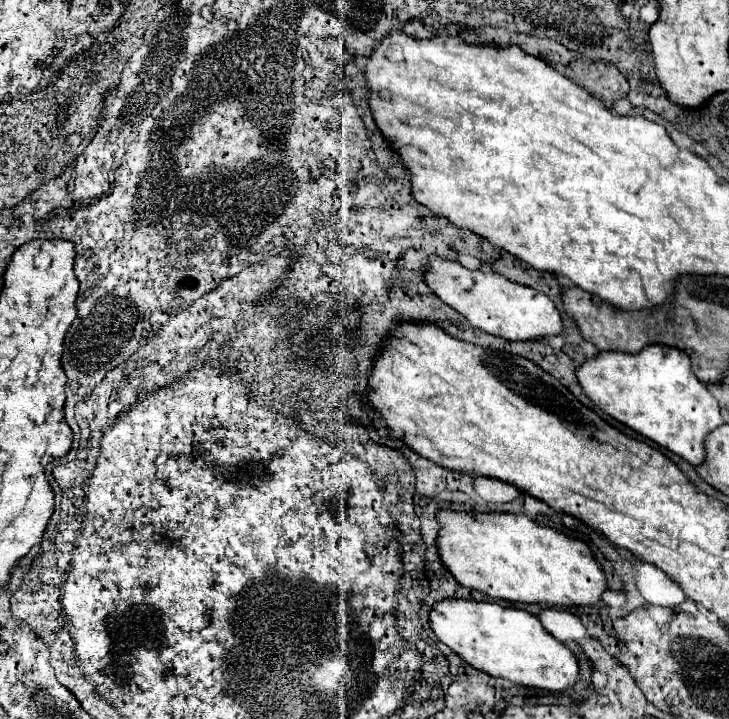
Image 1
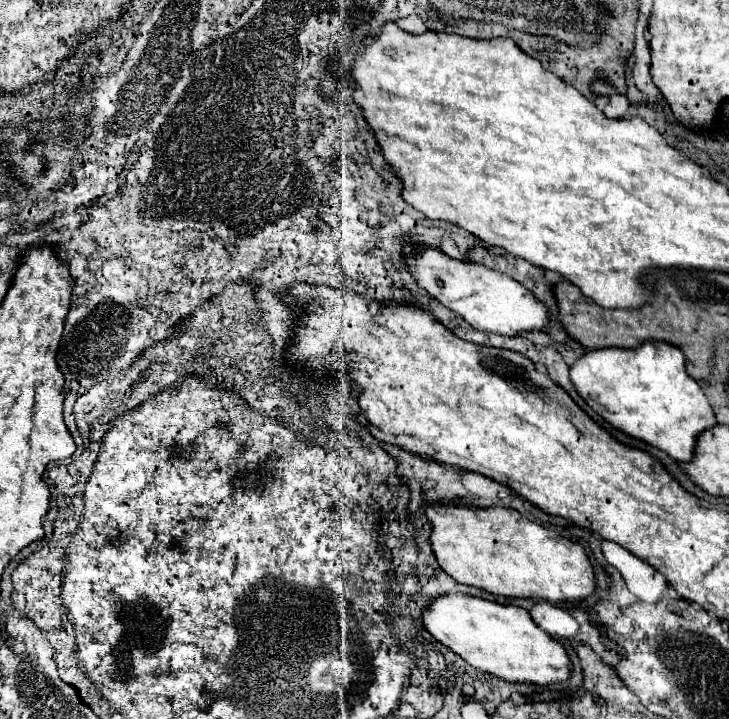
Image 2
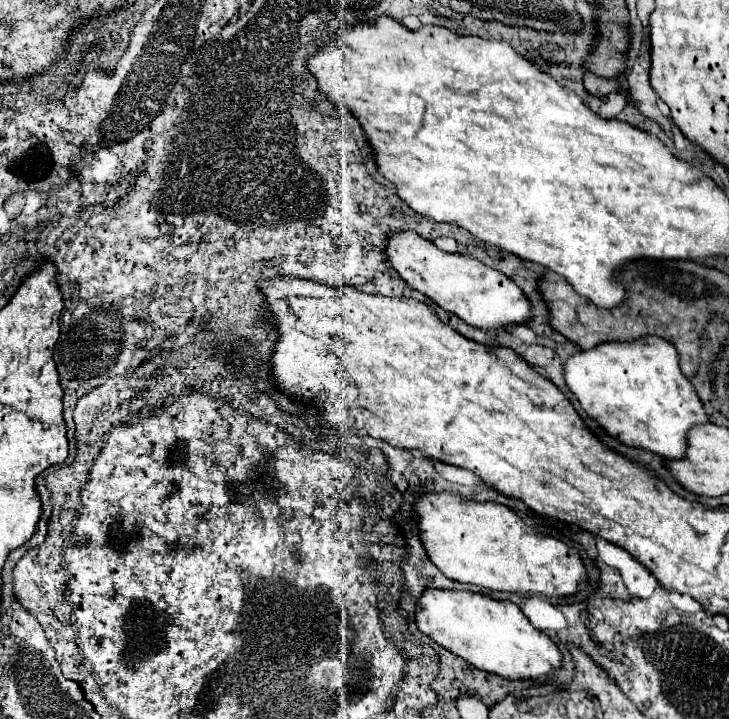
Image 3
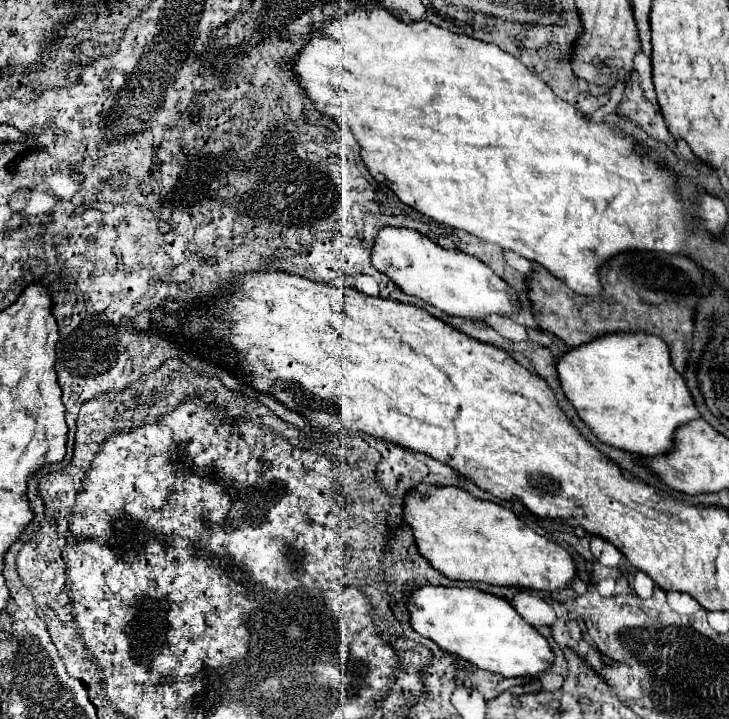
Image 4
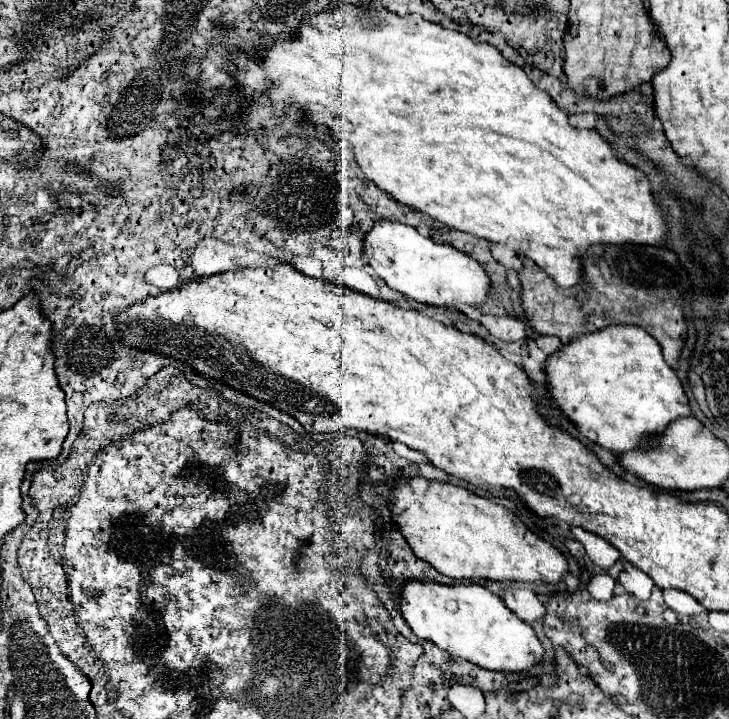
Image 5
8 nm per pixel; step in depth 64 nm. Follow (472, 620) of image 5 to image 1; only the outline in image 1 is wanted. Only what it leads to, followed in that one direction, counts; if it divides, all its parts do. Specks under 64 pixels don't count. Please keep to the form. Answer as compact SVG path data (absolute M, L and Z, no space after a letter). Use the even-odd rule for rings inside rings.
M462 598L440 600L430 610L430 628L436 638L454 650L464 662L490 676L510 680L518 686L562 692L578 680L578 660L550 636L540 620L520 608L504 608L496 602L476 602Z

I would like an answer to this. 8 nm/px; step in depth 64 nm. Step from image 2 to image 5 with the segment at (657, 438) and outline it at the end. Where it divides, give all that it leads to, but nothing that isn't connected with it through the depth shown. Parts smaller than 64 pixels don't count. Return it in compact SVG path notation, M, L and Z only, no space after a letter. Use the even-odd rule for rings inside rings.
M632 324L602 328L600 332L592 332L588 336L576 336L570 344L562 344L546 360L546 384L546 400L554 400L554 406L578 428L584 438L616 454L638 448L644 436L660 436L672 420L692 416L682 384L676 372L664 362L660 344L646 330Z

